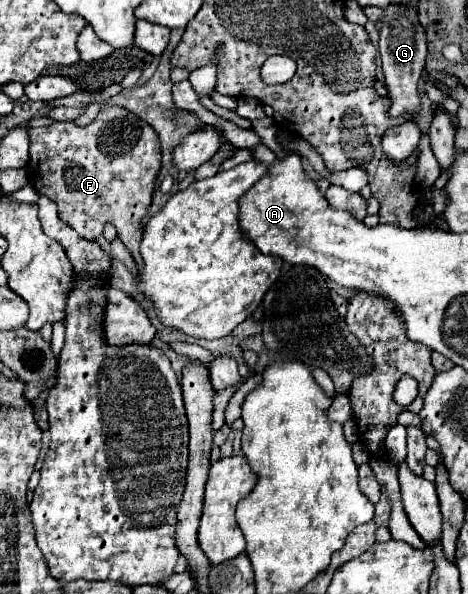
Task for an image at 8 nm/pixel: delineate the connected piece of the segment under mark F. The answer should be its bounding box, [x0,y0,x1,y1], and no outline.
[29,103,161,271]

